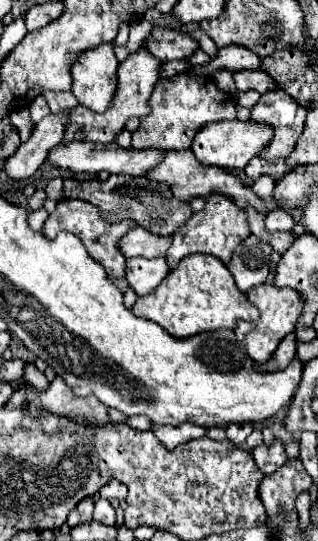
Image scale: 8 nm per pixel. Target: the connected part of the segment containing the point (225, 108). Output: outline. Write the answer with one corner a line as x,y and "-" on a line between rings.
189,72
159,80
157,88
153,90
153,96
149,98
149,108
151,108
149,116
143,116
141,126
133,132
131,146
135,150
147,150
147,148
185,150
191,146
195,132
203,124
235,118
235,104
231,96
219,90
211,78
199,80

